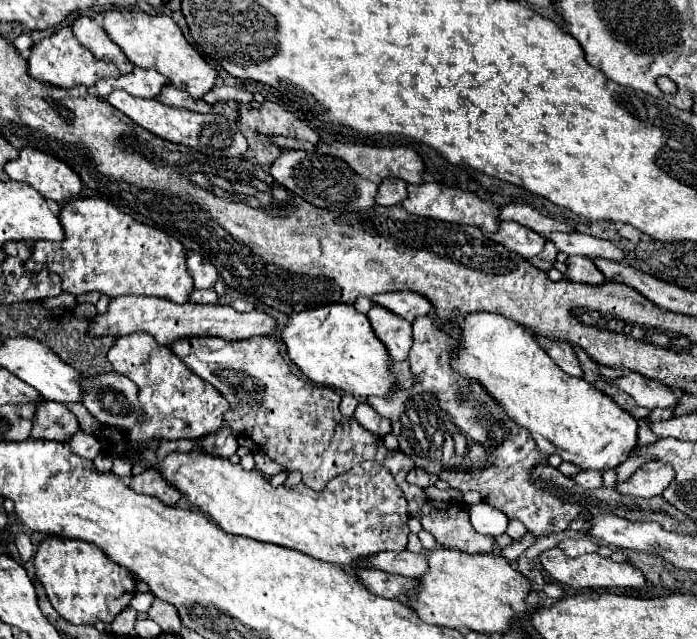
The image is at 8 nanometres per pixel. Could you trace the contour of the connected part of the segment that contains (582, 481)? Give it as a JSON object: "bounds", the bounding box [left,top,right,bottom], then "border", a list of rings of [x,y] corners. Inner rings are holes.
{"bounds":[573,472,603,488],"border":[[[579,472],[579,474],[575,474],[573,476],[573,480],[579,484],[579,486],[583,486],[583,488],[599,488],[599,486],[603,486],[603,476],[601,476],[601,472]]]}

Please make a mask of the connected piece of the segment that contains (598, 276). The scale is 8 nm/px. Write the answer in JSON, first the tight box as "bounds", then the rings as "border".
{"bounds":[567,256,605,284],"border":[[[569,256],[567,258],[567,278],[571,282],[581,284],[605,284],[605,276],[597,270],[591,258],[585,256]]]}

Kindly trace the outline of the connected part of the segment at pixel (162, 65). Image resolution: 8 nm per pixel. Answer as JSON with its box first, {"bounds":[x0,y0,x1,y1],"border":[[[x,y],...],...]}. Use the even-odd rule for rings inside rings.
{"bounds":[101,10,217,98],"border":[[[107,10],[101,14],[103,30],[125,52],[125,56],[139,68],[153,68],[161,72],[169,82],[189,92],[193,98],[201,98],[215,84],[217,70],[207,64],[199,52],[183,38],[179,26],[165,14],[145,14],[137,10]]]}

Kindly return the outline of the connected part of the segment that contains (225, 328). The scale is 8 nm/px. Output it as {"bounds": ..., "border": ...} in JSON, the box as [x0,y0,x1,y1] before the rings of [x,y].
{"bounds":[89,296,277,346],"border":[[[117,296],[117,300],[109,300],[109,308],[105,314],[95,314],[89,324],[91,336],[125,336],[133,332],[147,332],[157,338],[161,344],[169,346],[179,338],[189,336],[221,336],[225,340],[247,340],[253,336],[271,336],[277,328],[277,320],[261,310],[237,312],[225,304],[173,304],[171,300],[157,300],[147,296]]]}

